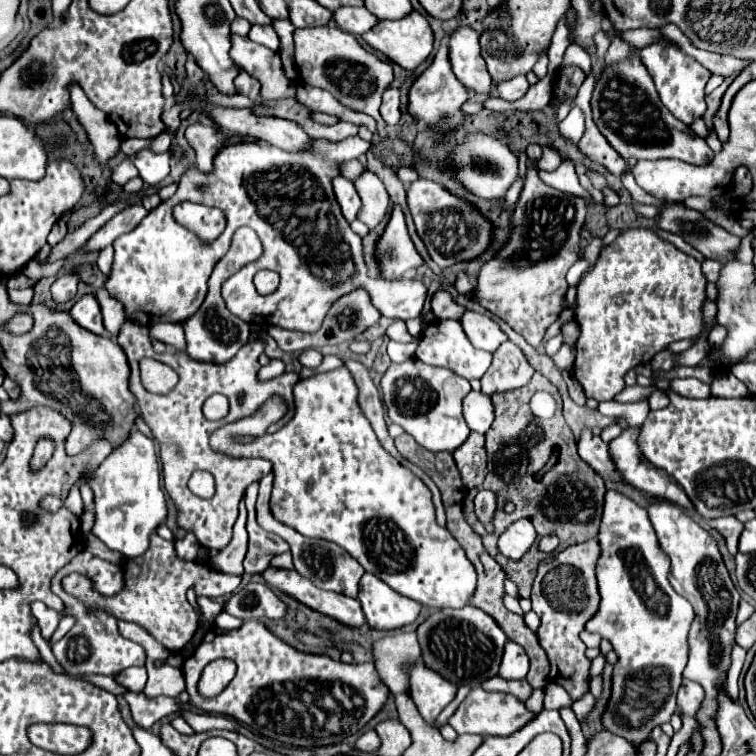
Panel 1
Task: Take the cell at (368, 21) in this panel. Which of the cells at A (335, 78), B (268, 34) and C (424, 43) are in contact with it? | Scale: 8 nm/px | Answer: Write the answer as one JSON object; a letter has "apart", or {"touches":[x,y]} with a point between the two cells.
{"A":{"touches":[346,31]},"B":"apart","C":{"touches":[369,28]}}

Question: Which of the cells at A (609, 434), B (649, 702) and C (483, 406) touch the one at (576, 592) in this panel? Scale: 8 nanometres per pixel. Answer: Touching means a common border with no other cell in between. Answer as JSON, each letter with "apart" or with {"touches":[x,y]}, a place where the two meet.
{"A":"apart","B":{"touches":[595,583]},"C":"apart"}

